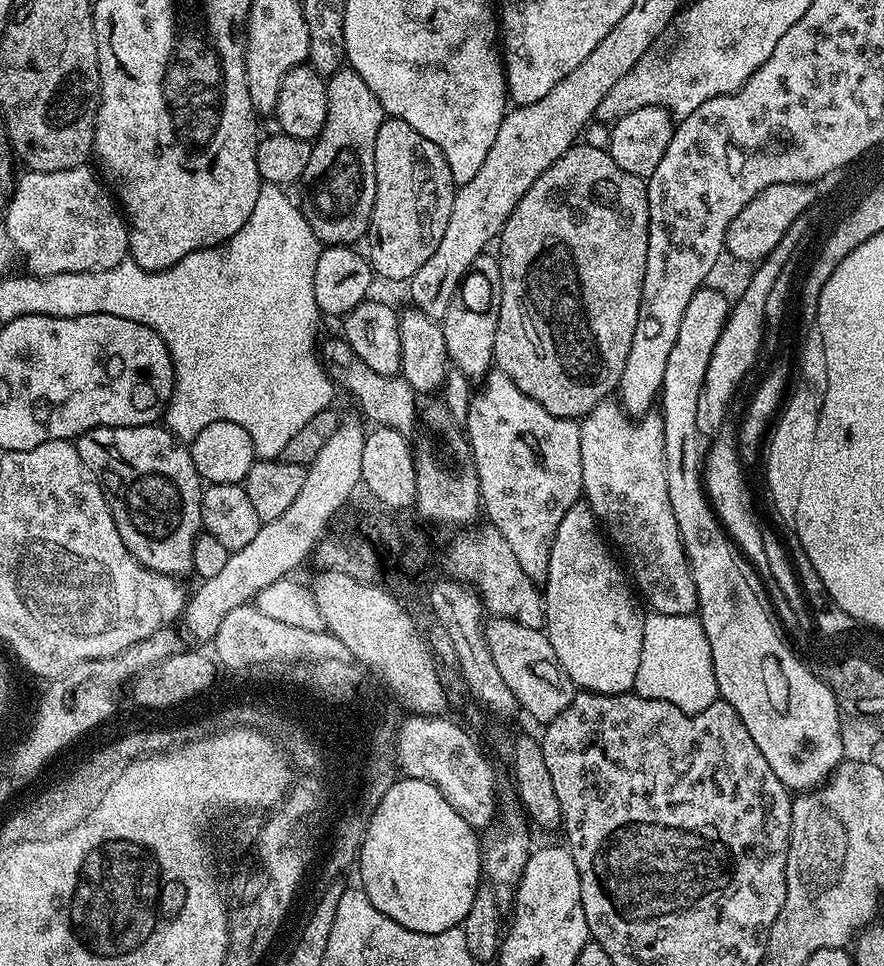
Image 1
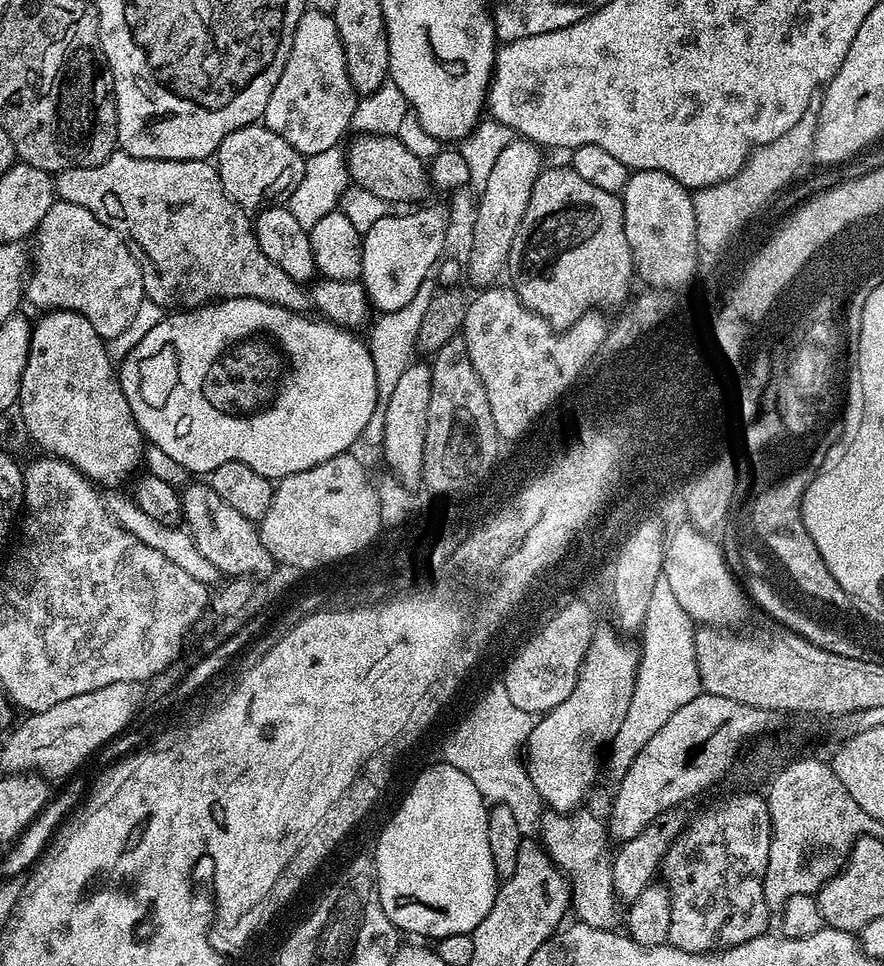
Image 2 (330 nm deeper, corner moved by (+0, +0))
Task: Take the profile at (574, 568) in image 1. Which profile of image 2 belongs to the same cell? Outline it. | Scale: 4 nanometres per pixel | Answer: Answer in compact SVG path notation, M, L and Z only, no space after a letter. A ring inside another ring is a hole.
M597 627L592 633L592 641L586 650L586 656L580 666L578 682L574 690L570 690L570 698L562 702L562 706L554 706L554 710L543 713L533 726L526 747L526 767L529 778L533 780L534 790L540 799L553 812L575 812L587 801L593 791L592 783L596 775L602 772L602 757L606 749L614 742L614 734L618 734L618 726L622 726L622 718L626 718L626 710L630 708L630 698L634 694L638 652L635 647L620 641L621 637L615 627Z

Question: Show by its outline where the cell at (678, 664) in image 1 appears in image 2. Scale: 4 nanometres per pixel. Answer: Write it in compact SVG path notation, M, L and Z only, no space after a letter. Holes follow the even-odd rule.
M663 578L657 580L651 591L650 604L646 609L645 622L642 629L644 641L638 644L638 663L634 694L630 698L630 708L626 710L626 718L622 718L622 726L618 726L618 734L614 734L614 742L606 752L606 776L612 782L618 782L630 770L634 758L666 726L670 714L681 706L686 706L698 695L701 695L698 666L694 658L694 621L678 602L674 590L670 590L670 582Z

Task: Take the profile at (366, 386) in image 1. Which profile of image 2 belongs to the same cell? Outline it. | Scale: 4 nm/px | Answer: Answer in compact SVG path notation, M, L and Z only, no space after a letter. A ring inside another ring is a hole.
M117 150L98 166L55 173L54 183L59 199L90 210L98 222L110 226L110 230L127 238L137 249L144 248L156 271L156 276L148 274L144 277L146 296L159 308L191 310L209 302L250 298L264 300L267 304L281 304L292 312L309 311L309 293L305 289L303 292L297 281L278 270L278 266L262 254L253 217L224 193L215 163L208 160L147 160Z

